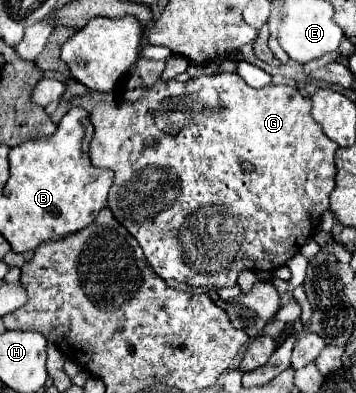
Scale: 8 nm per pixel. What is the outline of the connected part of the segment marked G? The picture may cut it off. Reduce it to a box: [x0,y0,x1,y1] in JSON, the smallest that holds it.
[90,73,338,291]

